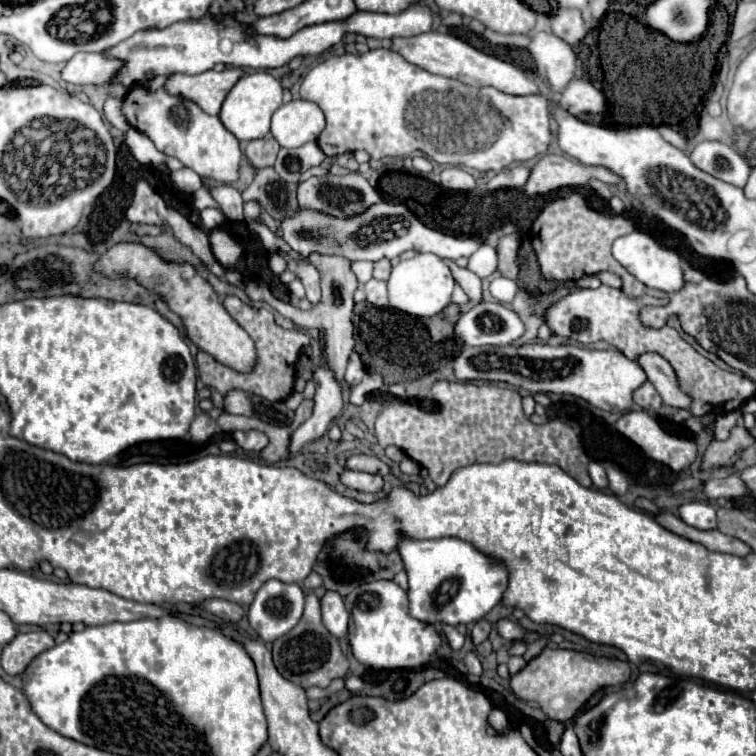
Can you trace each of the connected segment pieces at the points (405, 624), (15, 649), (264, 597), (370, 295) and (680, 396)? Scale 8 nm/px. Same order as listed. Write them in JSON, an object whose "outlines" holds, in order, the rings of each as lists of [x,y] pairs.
{"outlines":[[[[377,580],[355,588],[345,596],[345,608],[351,616],[349,622],[349,642],[353,656],[377,670],[397,670],[397,668],[421,668],[437,652],[441,636],[435,628],[425,628],[421,620],[413,620],[407,612],[407,596],[393,580]]],[[[17,632],[15,638],[5,644],[1,654],[1,666],[7,674],[21,674],[25,670],[25,664],[33,660],[33,656],[39,656],[45,652],[45,648],[53,648],[53,638],[47,632]]],[[[267,580],[247,610],[249,624],[263,642],[273,642],[299,622],[303,600],[305,594],[299,584]]],[[[371,278],[371,280],[363,286],[363,290],[365,290],[365,294],[367,294],[367,302],[371,302],[373,306],[383,308],[383,306],[389,304],[389,302],[387,302],[387,284],[385,284],[385,282]]],[[[645,352],[637,358],[637,362],[645,368],[645,372],[649,376],[649,382],[655,386],[655,390],[661,394],[661,398],[667,406],[689,410],[691,398],[685,396],[683,390],[679,390],[675,370],[665,358],[661,358],[655,352]]]]}

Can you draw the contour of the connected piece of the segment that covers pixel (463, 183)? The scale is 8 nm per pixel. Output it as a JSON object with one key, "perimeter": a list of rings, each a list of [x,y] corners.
{"perimeter":[[[449,166],[441,172],[441,186],[447,190],[473,190],[475,178],[469,172],[465,172],[463,168]]]}

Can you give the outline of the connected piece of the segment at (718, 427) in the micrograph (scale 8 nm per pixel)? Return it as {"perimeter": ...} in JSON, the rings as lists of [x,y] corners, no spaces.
{"perimeter":[[[739,410],[729,412],[729,414],[723,414],[723,416],[718,416],[718,420],[715,422],[712,432],[713,439],[727,440],[727,438],[729,438],[731,428],[733,428],[733,426],[735,426],[735,422],[737,422],[737,416],[739,416]]]}

